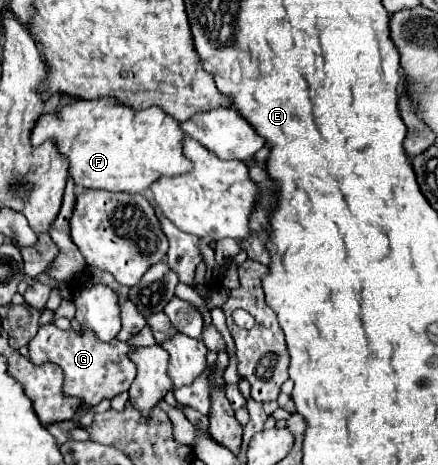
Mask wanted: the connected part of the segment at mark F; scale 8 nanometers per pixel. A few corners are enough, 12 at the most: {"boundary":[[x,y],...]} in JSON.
{"boundary":[[114,99],[44,111],[78,187],[146,193],[190,171],[184,131]]}

